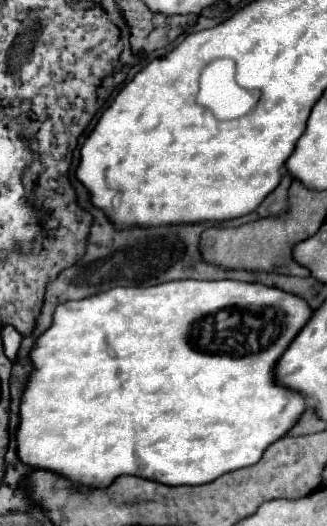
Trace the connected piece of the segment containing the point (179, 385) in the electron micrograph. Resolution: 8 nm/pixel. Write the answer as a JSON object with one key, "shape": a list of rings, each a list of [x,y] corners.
{"shape":[[[171,281],[155,287],[115,287],[107,293],[99,293],[95,297],[87,297],[81,301],[67,301],[59,305],[53,313],[51,327],[35,341],[29,351],[29,359],[33,365],[31,377],[27,379],[25,391],[21,395],[19,405],[19,425],[17,425],[17,457],[23,465],[33,469],[53,471],[61,477],[67,477],[75,485],[83,485],[87,489],[105,489],[115,477],[121,475],[137,475],[143,479],[151,479],[163,485],[205,485],[215,481],[217,477],[255,465],[263,451],[283,437],[299,419],[305,409],[303,397],[295,397],[295,393],[287,393],[275,385],[271,377],[271,369],[275,369],[275,361],[281,357],[283,349],[287,349],[289,341],[295,339],[295,333],[309,321],[311,309],[299,301],[299,297],[291,297],[291,293],[283,293],[281,289],[269,289],[259,283],[243,283],[243,281]]]}

